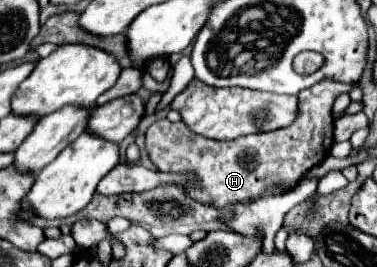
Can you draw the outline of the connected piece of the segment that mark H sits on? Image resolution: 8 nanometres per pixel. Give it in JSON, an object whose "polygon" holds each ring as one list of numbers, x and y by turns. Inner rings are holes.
{"polygon":[[322,80,298,94,298,120,274,132,240,136,230,142,218,142,192,132,184,122,156,120,146,132,146,150,160,172,194,170,200,178,200,200,216,208,226,208,236,202,250,202,264,194,268,184,294,184,314,164,320,164,332,146,332,104,340,94,348,94,350,84]]}

